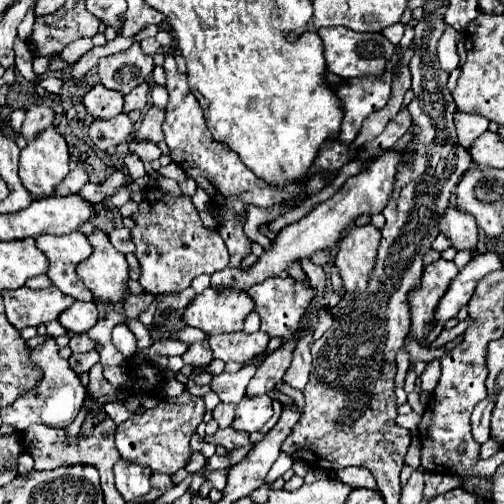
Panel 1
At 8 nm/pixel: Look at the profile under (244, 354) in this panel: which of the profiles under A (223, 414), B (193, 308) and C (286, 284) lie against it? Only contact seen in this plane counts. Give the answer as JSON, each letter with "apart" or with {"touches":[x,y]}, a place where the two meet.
{"A":"apart","B":{"touches":[225,332]},"C":{"touches":[265,333]}}

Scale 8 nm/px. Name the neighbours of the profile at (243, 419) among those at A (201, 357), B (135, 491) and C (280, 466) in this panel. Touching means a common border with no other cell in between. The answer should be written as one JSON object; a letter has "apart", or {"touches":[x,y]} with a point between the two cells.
{"A":"apart","B":"apart","C":"apart"}

